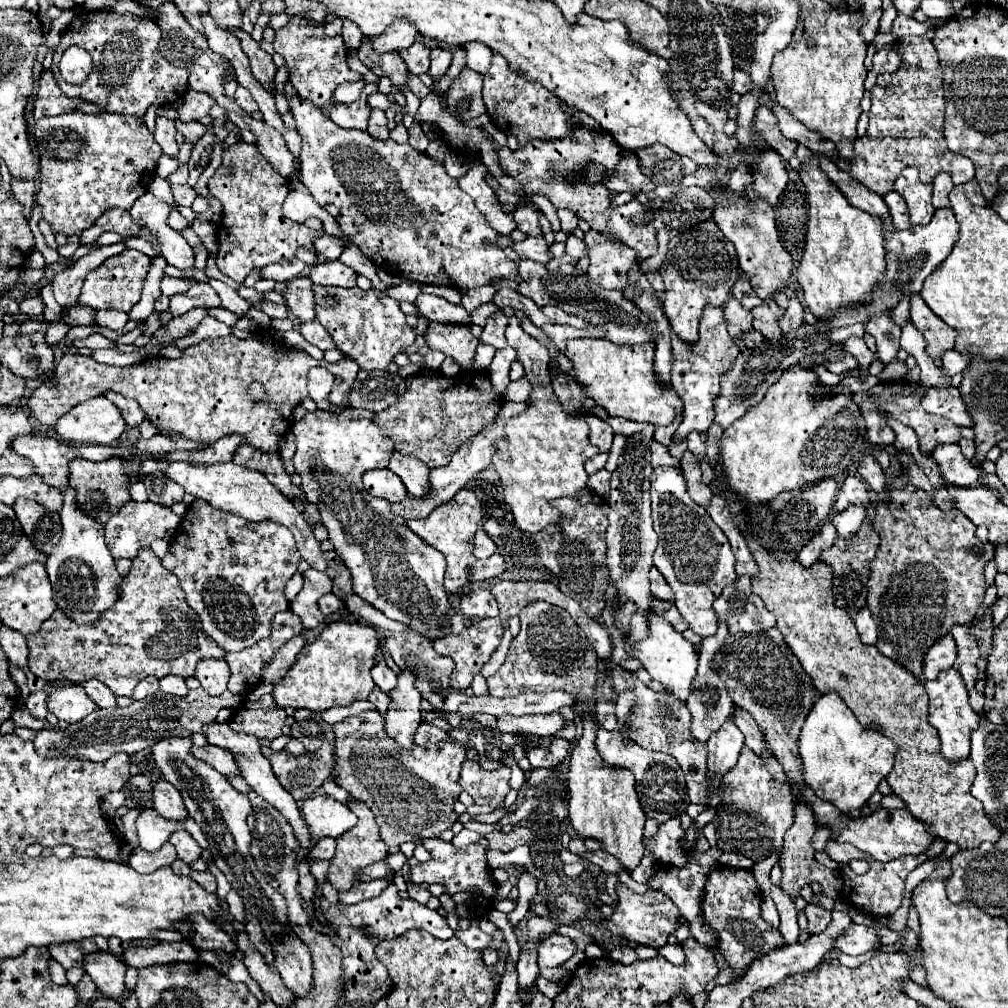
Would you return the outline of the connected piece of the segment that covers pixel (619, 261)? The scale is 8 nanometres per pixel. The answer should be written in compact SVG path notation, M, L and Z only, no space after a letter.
M589 230L585 234L585 244L591 260L587 278L595 280L601 288L627 288L627 268L635 262L637 252L597 230Z

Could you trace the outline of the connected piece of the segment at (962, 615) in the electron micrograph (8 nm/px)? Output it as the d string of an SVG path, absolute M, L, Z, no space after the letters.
M893 478L887 486L887 496L877 502L875 530L881 538L877 556L871 564L869 576L869 596L867 606L877 622L877 648L881 654L889 656L917 678L923 678L923 656L927 648L939 640L943 634L951 630L951 624L965 624L973 620L977 608L983 602L987 584L983 576L983 568L987 564L985 558L977 558L969 552L969 546L983 546L975 536L975 526L961 512L939 510L929 498L927 492L915 488L911 482L901 478Z

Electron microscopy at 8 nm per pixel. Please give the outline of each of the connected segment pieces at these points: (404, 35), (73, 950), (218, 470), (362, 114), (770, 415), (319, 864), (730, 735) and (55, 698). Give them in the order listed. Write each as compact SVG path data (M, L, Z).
M395 20L395 24L391 24L383 34L369 38L375 52L397 52L409 48L415 42L417 32L411 28L411 24L407 24L407 20Z
M85 939L81 942L63 942L63 944L51 944L49 952L53 960L57 960L65 970L71 966L81 968L85 954L96 952L97 947L93 940Z
M173 462L165 470L165 474L173 482L181 484L185 488L185 492L209 502L213 508L219 508L223 512L231 512L231 514L241 516L241 518L251 520L251 522L277 522L277 524L287 526L295 536L295 546L297 546L301 558L315 570L327 568L325 552L321 550L321 544L315 540L313 530L305 522L303 514L293 506L293 502L287 496L283 496L279 490L275 490L263 474L239 468L235 462L211 464L211 466L193 466L189 462Z
M295 16L289 18L289 22L275 32L273 48L277 54L285 58L289 68L289 82L299 96L313 100L341 128L357 128L357 130L367 128L367 116L371 112L371 108L367 106L367 96L371 92L377 92L377 84L365 84L361 98L353 104L337 104L333 100L333 92L339 84L355 82L359 78L359 74L349 70L347 66L347 50L346 46L341 44L341 36L327 36L323 24L311 24L305 18Z
M793 364L783 372L779 382L769 386L765 398L755 408L751 408L743 418L735 420L723 432L721 460L729 476L729 486L735 492L747 496L749 502L769 502L785 490L797 490L807 484L815 484L815 480L837 476L849 464L859 460L859 456L865 456L873 450L867 440L865 420L857 404L851 402L851 392L833 392L829 396L823 396L817 392L817 388L813 388L813 384L819 384L813 368Z
M315 860L315 864L309 864L311 868L311 874L317 878L317 884L323 886L325 878L327 878L327 870L329 870L329 862L325 860Z
M729 716L723 728L707 740L707 780L725 776L725 772L729 772L737 764L741 748L743 734L739 734L735 724L731 724Z
M67 684L51 692L47 706L49 706L49 712L53 712L59 720L65 720L65 722L79 722L87 714L99 708L77 684Z

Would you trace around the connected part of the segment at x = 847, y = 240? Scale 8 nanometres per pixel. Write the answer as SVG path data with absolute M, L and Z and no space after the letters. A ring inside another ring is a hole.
M817 154L801 162L799 176L809 202L805 250L797 270L805 306L815 316L823 316L825 312L839 312L843 302L869 300L885 270L881 220L849 204L843 192L819 168Z

